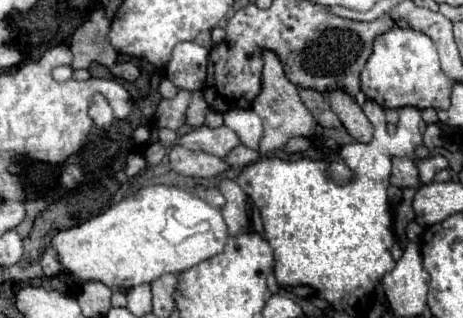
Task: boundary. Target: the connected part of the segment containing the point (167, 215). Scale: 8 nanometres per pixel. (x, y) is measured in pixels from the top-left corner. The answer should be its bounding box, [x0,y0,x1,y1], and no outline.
[52,186,228,288]

